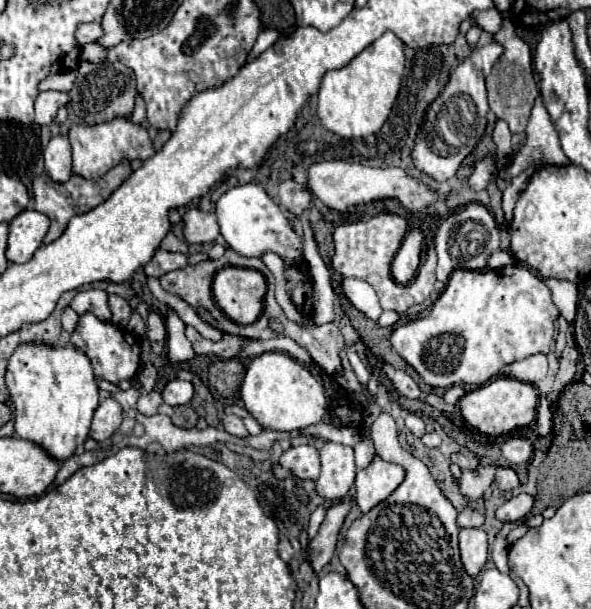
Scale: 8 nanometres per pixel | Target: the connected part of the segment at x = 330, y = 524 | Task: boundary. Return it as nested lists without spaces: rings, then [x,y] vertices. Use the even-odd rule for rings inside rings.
[[[337,502],[327,510],[317,536],[309,544],[313,550],[311,564],[313,564],[315,572],[319,572],[333,558],[333,552],[337,546],[337,536],[339,536],[339,530],[341,530],[343,520],[349,514],[349,510],[351,510],[351,502]]]

